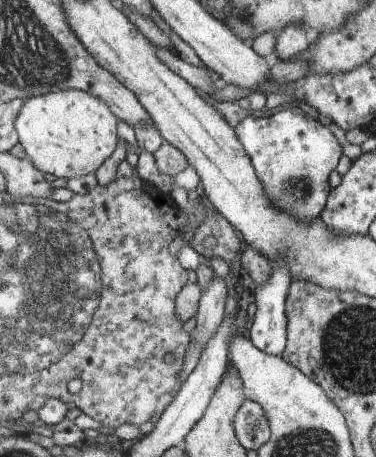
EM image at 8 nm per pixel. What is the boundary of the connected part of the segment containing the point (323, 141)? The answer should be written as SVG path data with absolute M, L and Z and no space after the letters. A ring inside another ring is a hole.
M293 104L279 107L267 118L253 114L241 119L235 131L254 162L271 205L301 223L319 218L330 194L327 175L335 169L337 159L341 157L341 147L333 133L319 125L317 119L300 115Z

